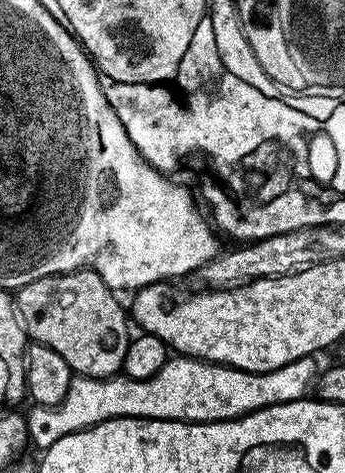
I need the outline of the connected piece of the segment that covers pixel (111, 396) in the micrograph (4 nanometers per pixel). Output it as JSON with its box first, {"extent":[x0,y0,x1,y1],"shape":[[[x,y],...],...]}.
{"extent":[25,356,319,452],"shape":[[[184,356],[170,357],[169,361],[147,380],[135,380],[124,376],[111,378],[74,377],[73,383],[67,388],[67,394],[57,406],[28,407],[25,419],[29,429],[29,442],[38,446],[38,451],[44,452],[51,448],[63,436],[71,436],[75,432],[85,430],[109,418],[166,418],[172,422],[226,422],[232,418],[241,418],[256,410],[262,410],[284,402],[299,402],[310,393],[311,387],[319,377],[318,359],[310,356],[300,358],[283,368],[275,368],[275,372],[243,372],[234,366],[223,366],[219,362],[202,362],[200,358]]]}

